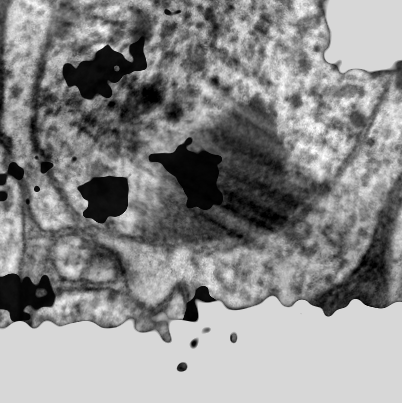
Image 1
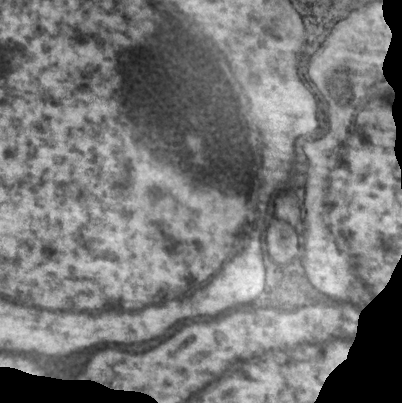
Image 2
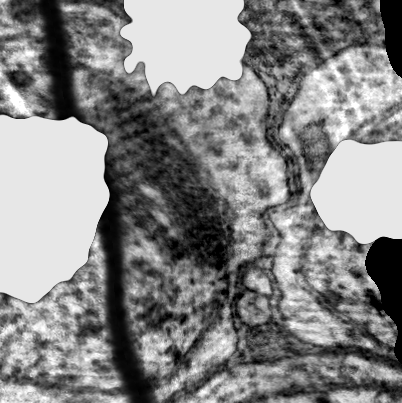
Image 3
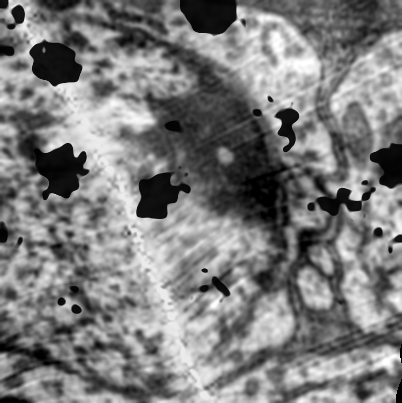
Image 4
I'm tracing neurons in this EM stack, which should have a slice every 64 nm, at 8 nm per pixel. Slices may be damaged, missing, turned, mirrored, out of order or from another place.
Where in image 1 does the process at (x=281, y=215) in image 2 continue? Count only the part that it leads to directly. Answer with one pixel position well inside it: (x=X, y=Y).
(x=99, y=269)

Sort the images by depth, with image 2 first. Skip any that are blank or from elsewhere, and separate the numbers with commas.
2, 3, 4, 1

